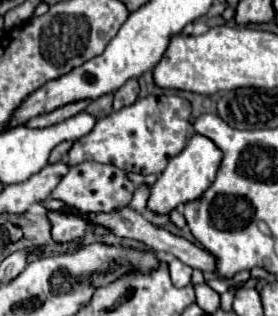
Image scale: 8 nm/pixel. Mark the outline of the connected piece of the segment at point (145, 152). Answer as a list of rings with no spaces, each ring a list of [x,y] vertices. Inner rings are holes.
[[[174,94],[140,98],[134,104],[100,118],[90,136],[74,142],[66,160],[70,160],[70,166],[94,160],[100,164],[112,164],[124,172],[138,172],[142,176],[160,174],[168,160],[184,150],[188,138],[192,136],[190,114],[192,104]]]

